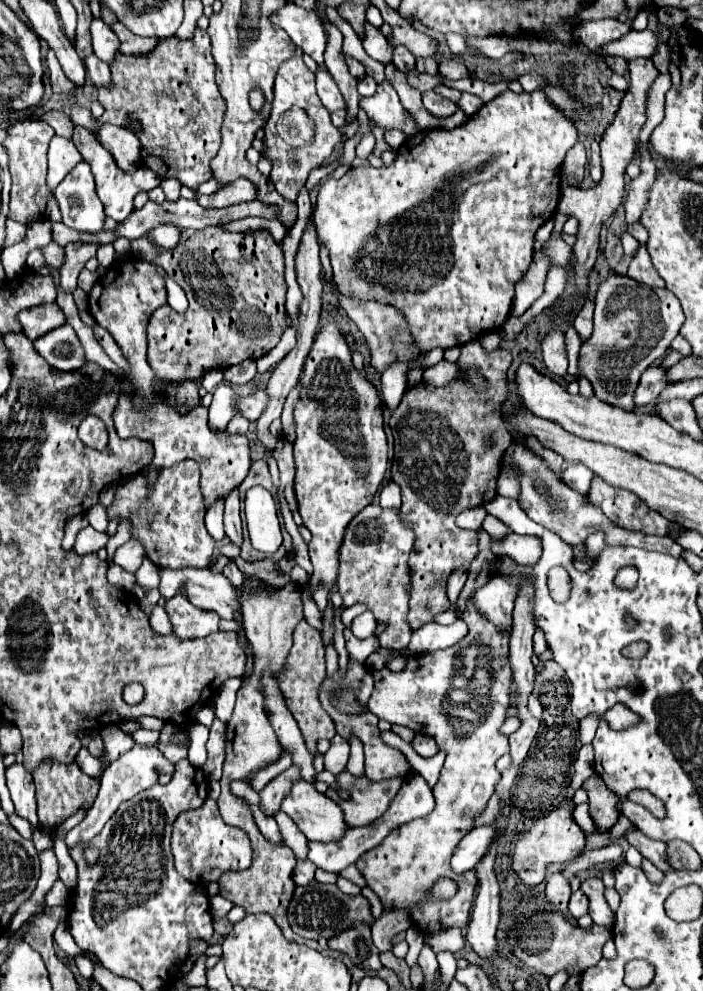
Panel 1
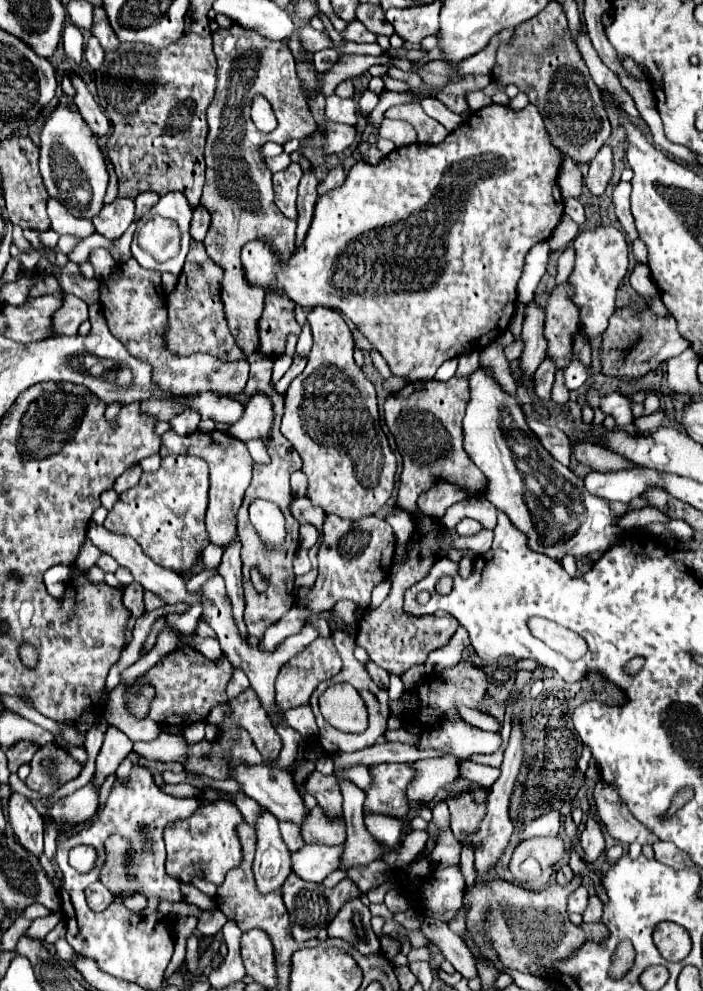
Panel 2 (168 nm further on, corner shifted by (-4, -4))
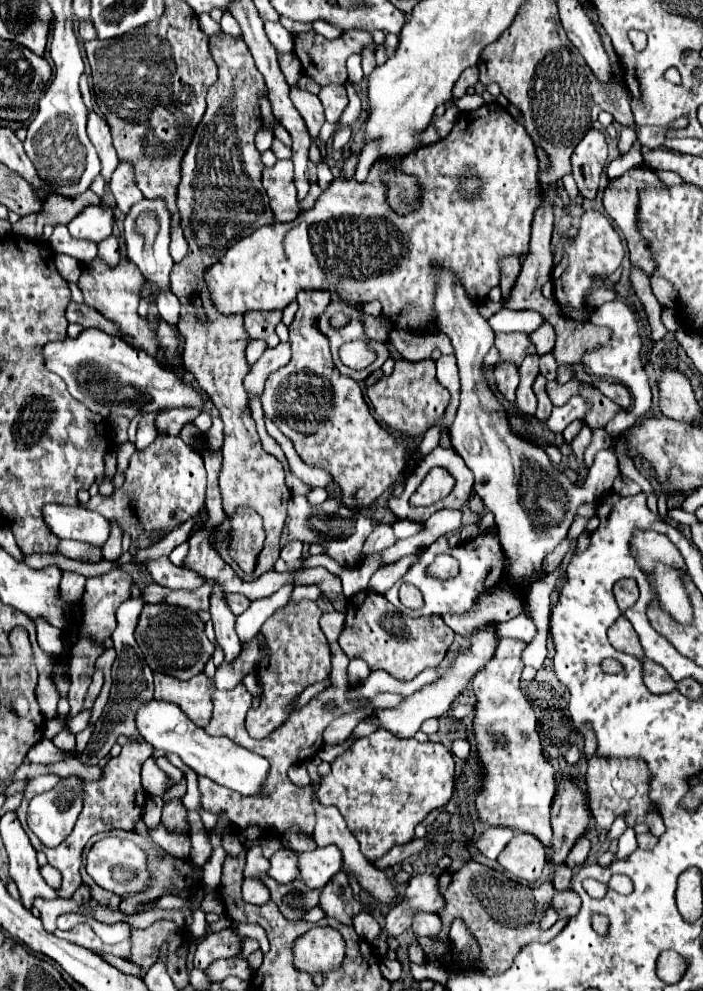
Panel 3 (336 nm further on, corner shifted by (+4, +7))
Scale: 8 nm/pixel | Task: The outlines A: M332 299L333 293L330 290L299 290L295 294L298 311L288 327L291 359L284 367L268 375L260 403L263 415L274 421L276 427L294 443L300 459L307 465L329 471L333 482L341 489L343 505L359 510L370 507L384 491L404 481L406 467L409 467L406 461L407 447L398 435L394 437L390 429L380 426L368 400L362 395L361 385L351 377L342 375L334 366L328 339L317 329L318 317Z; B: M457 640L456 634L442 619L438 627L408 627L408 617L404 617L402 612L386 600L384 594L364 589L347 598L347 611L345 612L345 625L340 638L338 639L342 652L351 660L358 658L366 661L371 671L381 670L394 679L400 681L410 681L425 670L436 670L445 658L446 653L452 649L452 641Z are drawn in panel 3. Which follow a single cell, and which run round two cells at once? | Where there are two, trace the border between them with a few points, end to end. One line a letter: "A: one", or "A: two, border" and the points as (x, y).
A: one
B: one

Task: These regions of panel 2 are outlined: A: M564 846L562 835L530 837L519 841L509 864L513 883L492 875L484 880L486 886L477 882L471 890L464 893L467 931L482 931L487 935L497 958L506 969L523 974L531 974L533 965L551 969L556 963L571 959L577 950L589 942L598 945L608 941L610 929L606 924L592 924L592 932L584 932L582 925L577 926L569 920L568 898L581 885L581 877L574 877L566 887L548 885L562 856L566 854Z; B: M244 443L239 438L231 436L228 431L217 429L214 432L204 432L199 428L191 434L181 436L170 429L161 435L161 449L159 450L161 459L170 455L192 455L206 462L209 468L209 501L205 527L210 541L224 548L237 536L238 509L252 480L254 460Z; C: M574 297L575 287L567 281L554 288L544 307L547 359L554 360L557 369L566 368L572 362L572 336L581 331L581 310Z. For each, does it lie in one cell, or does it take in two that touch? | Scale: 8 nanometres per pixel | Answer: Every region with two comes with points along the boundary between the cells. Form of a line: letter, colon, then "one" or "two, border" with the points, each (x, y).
A: two, border (514, 883), (532, 890), (540, 890), (547, 886)
B: one
C: one

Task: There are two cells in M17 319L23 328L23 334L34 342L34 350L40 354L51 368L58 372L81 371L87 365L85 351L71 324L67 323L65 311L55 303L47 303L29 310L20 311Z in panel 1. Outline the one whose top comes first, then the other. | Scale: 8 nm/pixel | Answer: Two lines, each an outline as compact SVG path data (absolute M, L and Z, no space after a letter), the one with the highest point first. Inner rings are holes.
M47 303L20 311L17 319L23 328L23 334L31 341L67 324L65 311L62 311L62 308L55 303Z
M71 324L51 330L34 342L34 350L58 372L81 371L87 365L85 351Z

